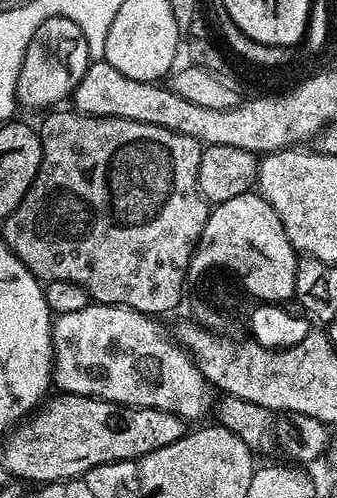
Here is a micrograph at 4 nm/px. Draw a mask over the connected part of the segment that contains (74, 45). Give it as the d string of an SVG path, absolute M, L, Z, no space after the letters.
M47 18L34 32L30 44L26 48L26 56L22 60L22 68L18 72L16 100L21 107L29 106L32 110L40 110L43 106L56 108L60 102L69 97L76 89L82 76L89 68L88 58L90 44L86 40L84 30L69 18Z

